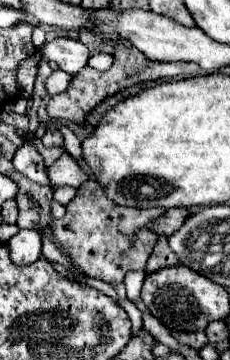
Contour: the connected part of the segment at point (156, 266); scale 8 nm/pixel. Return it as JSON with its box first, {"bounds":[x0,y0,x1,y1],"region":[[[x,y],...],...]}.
{"bounds":[145,236,179,274],"region":[[[159,236],[155,248],[153,248],[153,254],[149,256],[149,262],[145,266],[145,274],[151,274],[151,272],[157,272],[161,268],[169,268],[169,266],[177,266],[179,260],[177,256],[173,254],[173,250],[169,248],[167,244],[167,238],[165,236]]]}

